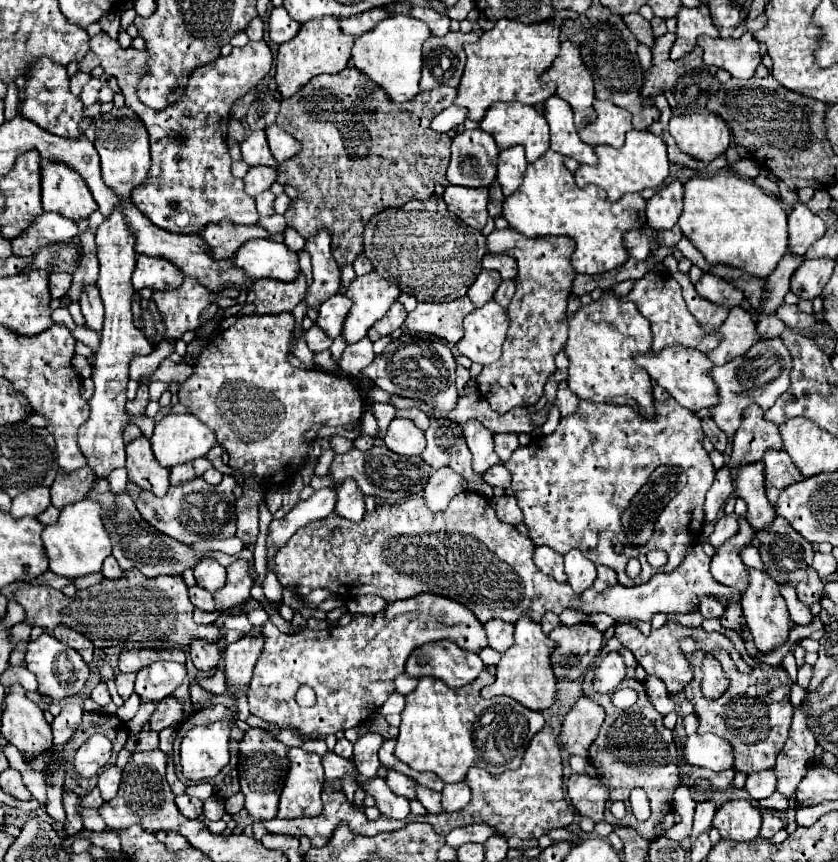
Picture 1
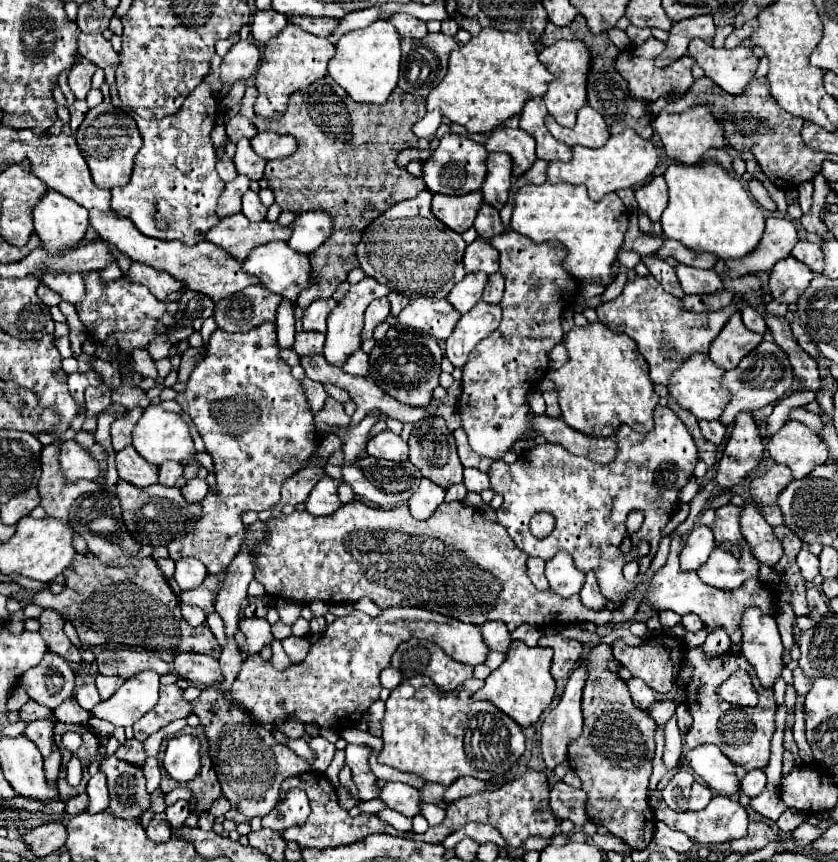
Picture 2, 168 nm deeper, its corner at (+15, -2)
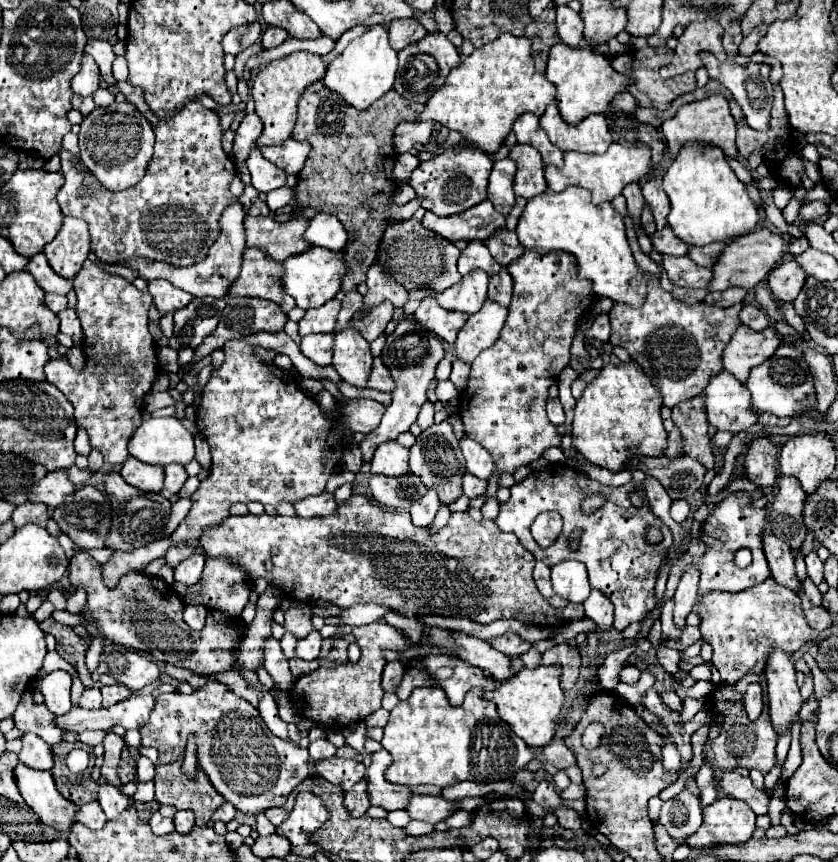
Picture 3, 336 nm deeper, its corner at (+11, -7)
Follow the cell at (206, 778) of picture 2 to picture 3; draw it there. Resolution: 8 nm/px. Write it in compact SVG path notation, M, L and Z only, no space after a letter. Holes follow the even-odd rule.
M182 762L156 766L156 800L160 804L172 804L176 810L192 810L196 814L196 826L204 828L224 798L214 792L204 772L198 772L196 780L188 780L180 766Z

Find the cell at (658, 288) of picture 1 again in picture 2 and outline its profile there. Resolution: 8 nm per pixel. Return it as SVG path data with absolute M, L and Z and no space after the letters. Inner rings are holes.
M652 275L636 277L632 283L626 283L624 291L616 299L600 303L596 307L598 319L602 323L626 333L636 341L638 351L644 355L650 367L652 383L664 385L668 381L668 371L672 371L672 367L676 367L680 359L686 359L690 353L708 353L710 343L716 339L734 311L738 311L736 305L724 307L714 313L688 313L680 307L680 299L666 293Z

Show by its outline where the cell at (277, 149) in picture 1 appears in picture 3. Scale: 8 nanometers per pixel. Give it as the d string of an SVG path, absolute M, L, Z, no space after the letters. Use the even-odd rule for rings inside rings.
M288 138L282 144L260 146L260 152L264 154L266 160L270 160L278 168L286 170L288 174L298 174L304 168L304 162L306 162L308 152L310 152L310 144Z

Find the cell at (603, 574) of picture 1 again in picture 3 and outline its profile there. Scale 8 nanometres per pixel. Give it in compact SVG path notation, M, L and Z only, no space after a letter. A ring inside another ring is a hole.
M592 590L588 600L584 600L584 610L586 616L590 620L594 620L594 624L598 626L598 630L608 632L612 628L612 620L614 620L614 608L612 602L598 590Z

